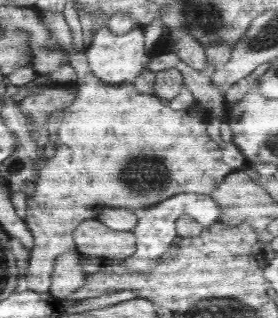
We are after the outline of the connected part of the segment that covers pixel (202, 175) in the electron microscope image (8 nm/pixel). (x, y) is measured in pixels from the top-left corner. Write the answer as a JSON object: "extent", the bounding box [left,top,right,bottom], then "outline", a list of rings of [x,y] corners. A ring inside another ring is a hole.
{"extent":[25,42,230,293],"outline":[[[57,42],[48,45],[51,49],[64,52],[68,56],[70,65],[75,69],[77,73],[76,81],[76,97],[74,103],[70,105],[70,109],[64,111],[62,121],[58,128],[56,148],[57,152],[53,158],[44,161],[39,177],[34,185],[34,195],[30,195],[27,199],[27,211],[25,222],[29,227],[32,235],[34,236],[34,249],[32,249],[32,255],[30,255],[30,265],[28,265],[28,273],[26,273],[26,281],[28,281],[28,289],[30,291],[36,291],[36,293],[42,293],[50,287],[50,275],[52,275],[52,267],[54,267],[54,259],[60,256],[60,253],[66,251],[70,252],[70,249],[76,249],[76,242],[74,241],[74,230],[78,227],[78,224],[87,219],[96,219],[99,213],[102,213],[105,207],[130,207],[130,209],[138,209],[142,205],[150,205],[150,203],[160,203],[172,195],[179,193],[196,193],[200,195],[211,195],[216,189],[216,186],[222,179],[225,179],[230,171],[230,167],[222,161],[222,151],[216,151],[216,143],[210,139],[210,135],[206,133],[206,124],[210,121],[211,117],[209,113],[202,113],[202,110],[198,110],[197,106],[178,109],[172,111],[166,103],[162,103],[158,97],[150,97],[150,95],[140,95],[133,82],[126,82],[124,84],[107,84],[105,81],[99,80],[94,75],[90,64],[88,63],[87,56],[84,51],[76,54],[69,53],[66,49],[63,49]]]}

